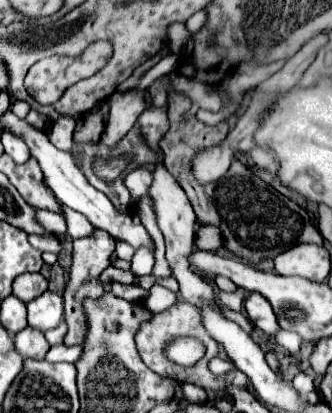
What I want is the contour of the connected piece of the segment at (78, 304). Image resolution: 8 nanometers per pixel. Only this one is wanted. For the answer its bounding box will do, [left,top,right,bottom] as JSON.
[64,229,114,345]

